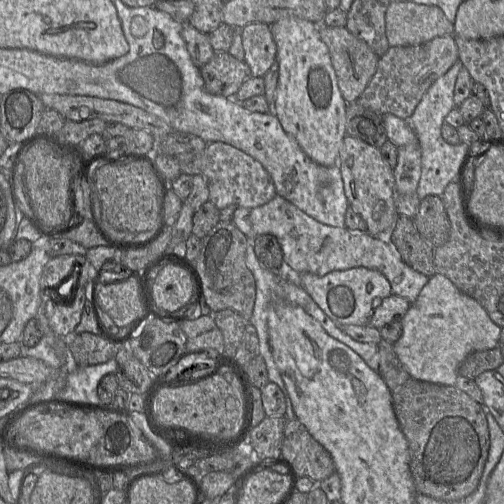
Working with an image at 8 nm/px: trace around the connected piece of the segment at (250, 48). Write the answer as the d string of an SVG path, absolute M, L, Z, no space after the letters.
M252 22L240 30L244 49L244 62L249 66L251 76L264 77L276 60L277 46L271 33L270 25Z

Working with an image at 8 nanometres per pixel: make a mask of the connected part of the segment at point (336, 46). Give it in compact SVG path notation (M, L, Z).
M319 25L321 40L328 47L331 63L337 76L339 90L346 103L355 102L375 74L379 57L366 42L356 38L345 27L330 28Z

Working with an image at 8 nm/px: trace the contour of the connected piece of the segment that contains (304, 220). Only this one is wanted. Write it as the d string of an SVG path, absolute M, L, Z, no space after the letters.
M278 194L269 202L251 209L250 220L252 223L253 237L262 234L275 236L283 251L283 261L297 273L310 272L318 276L323 276L334 270L346 270L355 267L375 269L387 278L391 286L392 294L405 298L410 304L417 299L421 289L428 282L428 276L414 270L402 260L395 247L383 238L386 234L381 237L376 237L367 231L349 230L346 227L334 227L323 224Z

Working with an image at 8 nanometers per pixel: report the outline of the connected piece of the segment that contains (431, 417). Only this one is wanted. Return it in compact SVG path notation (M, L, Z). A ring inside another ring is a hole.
M415 379L393 391L392 404L409 445L410 471L417 494L443 501L458 501L472 494L490 448L488 422L481 405L456 386Z

